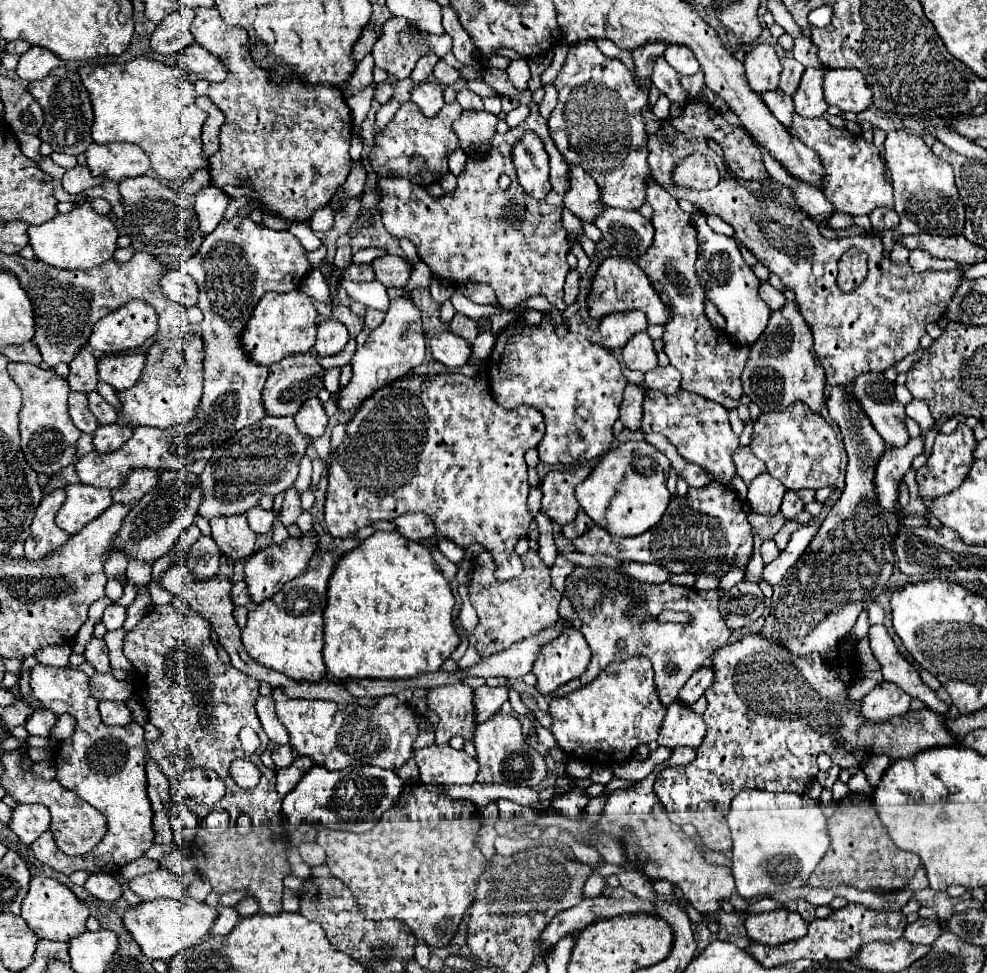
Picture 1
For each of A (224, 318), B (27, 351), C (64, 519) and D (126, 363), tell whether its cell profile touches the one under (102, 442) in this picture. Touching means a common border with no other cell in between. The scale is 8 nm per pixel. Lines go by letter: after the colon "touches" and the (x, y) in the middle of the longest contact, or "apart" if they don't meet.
A: touches (117, 448)
B: apart
C: apart
D: apart

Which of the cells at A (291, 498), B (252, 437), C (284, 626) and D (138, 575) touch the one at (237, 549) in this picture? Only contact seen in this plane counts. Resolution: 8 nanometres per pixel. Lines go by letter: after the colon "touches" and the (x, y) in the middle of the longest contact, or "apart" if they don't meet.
A: apart
B: touches (227, 516)
C: apart
D: apart

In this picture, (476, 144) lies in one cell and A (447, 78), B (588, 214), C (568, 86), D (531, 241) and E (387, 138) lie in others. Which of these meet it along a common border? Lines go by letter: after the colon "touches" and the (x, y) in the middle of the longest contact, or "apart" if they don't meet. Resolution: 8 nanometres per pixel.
A: apart
B: apart
C: apart
D: touches (487, 152)
E: touches (454, 131)

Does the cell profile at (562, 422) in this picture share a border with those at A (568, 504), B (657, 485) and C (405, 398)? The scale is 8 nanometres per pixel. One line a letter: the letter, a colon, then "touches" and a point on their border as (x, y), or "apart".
A: touches (563, 466)
B: touches (605, 452)
C: touches (516, 406)

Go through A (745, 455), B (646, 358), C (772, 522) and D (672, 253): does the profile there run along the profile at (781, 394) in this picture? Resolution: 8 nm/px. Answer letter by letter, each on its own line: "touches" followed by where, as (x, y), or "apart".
A: apart
B: apart
C: apart
D: touches (742, 370)

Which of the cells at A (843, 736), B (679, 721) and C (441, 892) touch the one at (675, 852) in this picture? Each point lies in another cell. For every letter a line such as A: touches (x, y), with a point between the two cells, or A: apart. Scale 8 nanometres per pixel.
A: touches (657, 796)
B: touches (683, 747)
C: apart

